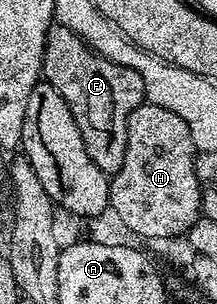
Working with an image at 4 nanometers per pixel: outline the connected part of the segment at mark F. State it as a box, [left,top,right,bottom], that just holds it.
[41,23,145,175]

